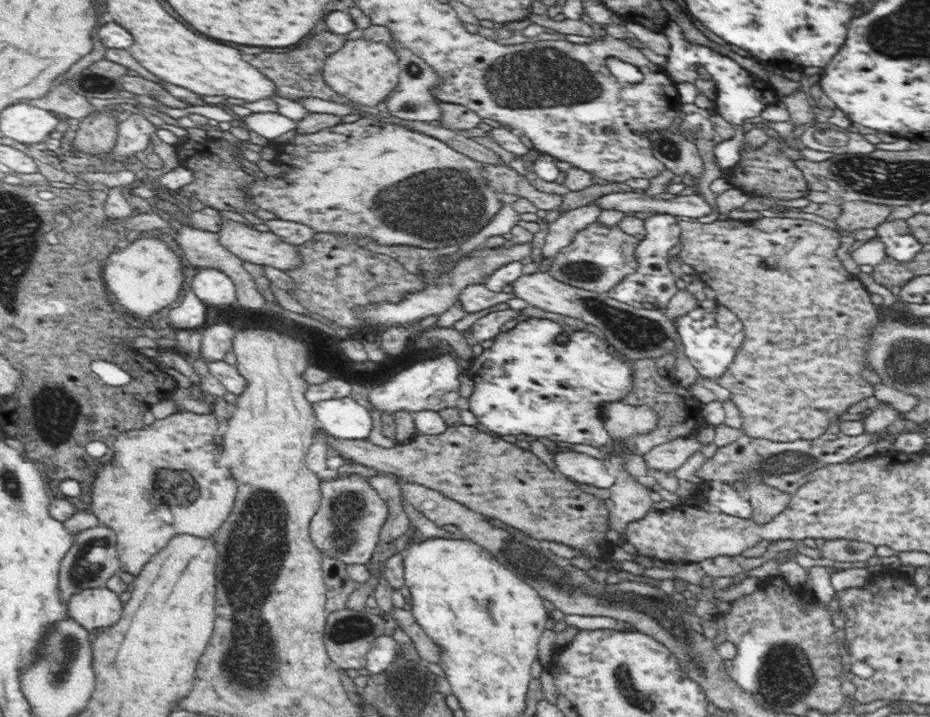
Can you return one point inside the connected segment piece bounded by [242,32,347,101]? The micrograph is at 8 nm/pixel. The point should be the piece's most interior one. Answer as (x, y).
(295, 73)

